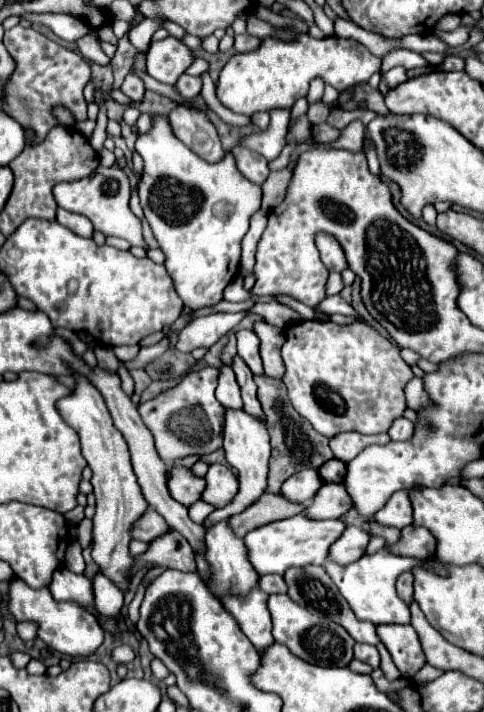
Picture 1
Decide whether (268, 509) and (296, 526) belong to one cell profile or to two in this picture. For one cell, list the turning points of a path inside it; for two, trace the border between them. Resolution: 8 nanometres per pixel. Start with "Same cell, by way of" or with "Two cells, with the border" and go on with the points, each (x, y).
Two cells, with the border (244, 540), (245, 535), (254, 531), (257, 527), (302, 514)

